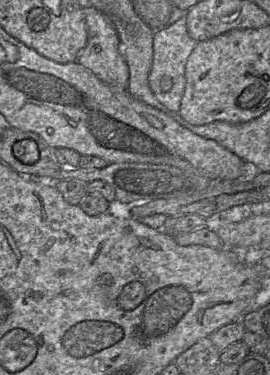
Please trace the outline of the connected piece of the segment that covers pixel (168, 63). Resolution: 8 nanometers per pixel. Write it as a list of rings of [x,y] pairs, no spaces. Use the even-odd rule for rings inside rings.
[[[185,16],[153,33],[153,57],[148,83],[155,98],[168,110],[178,112],[185,89],[185,64],[197,42],[187,32]]]

